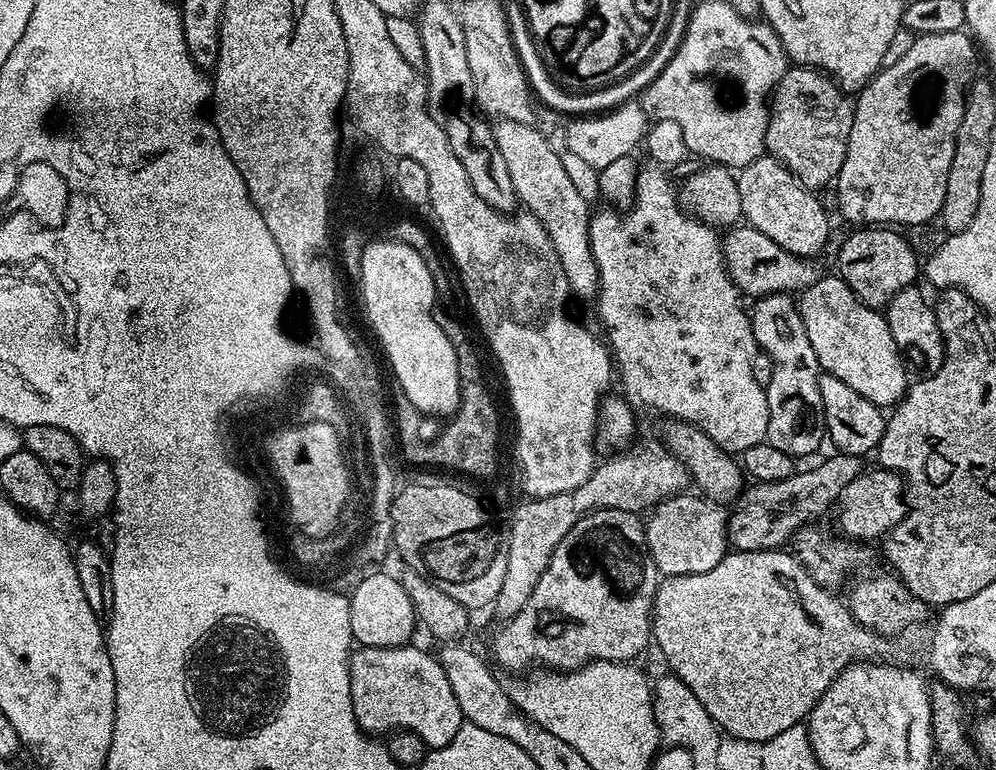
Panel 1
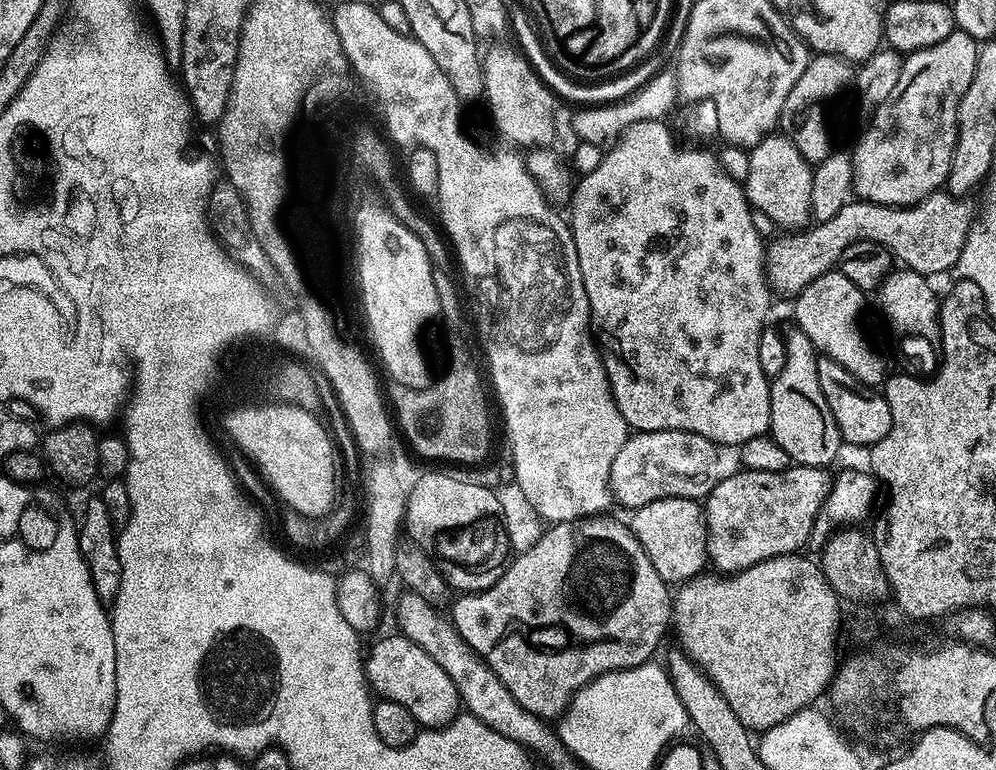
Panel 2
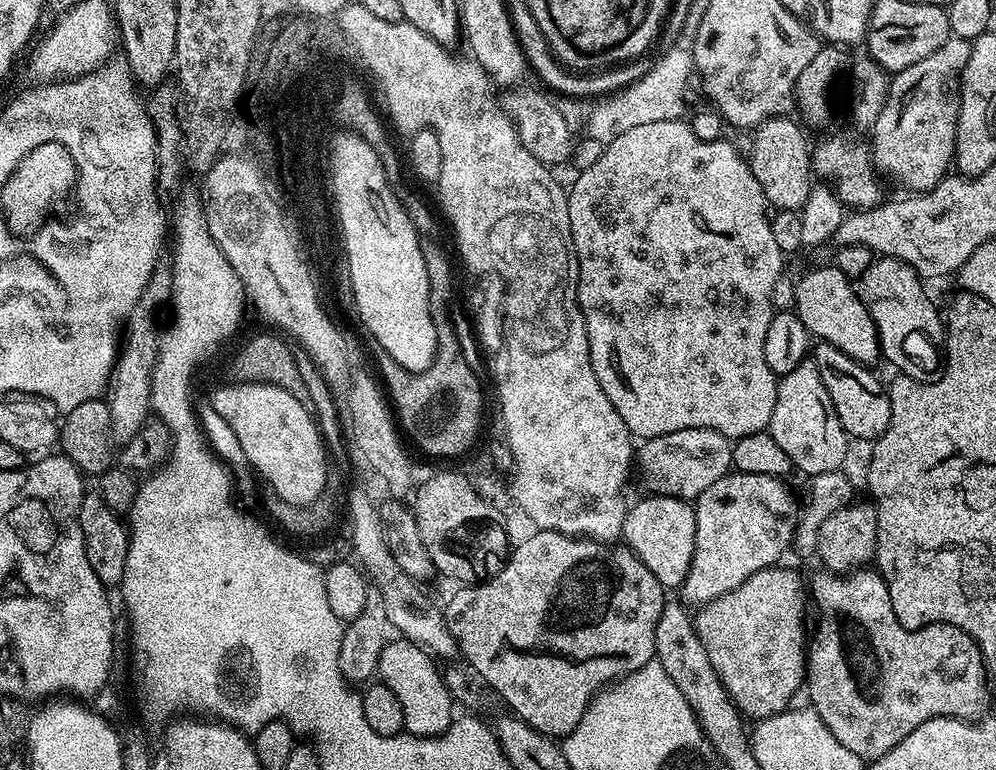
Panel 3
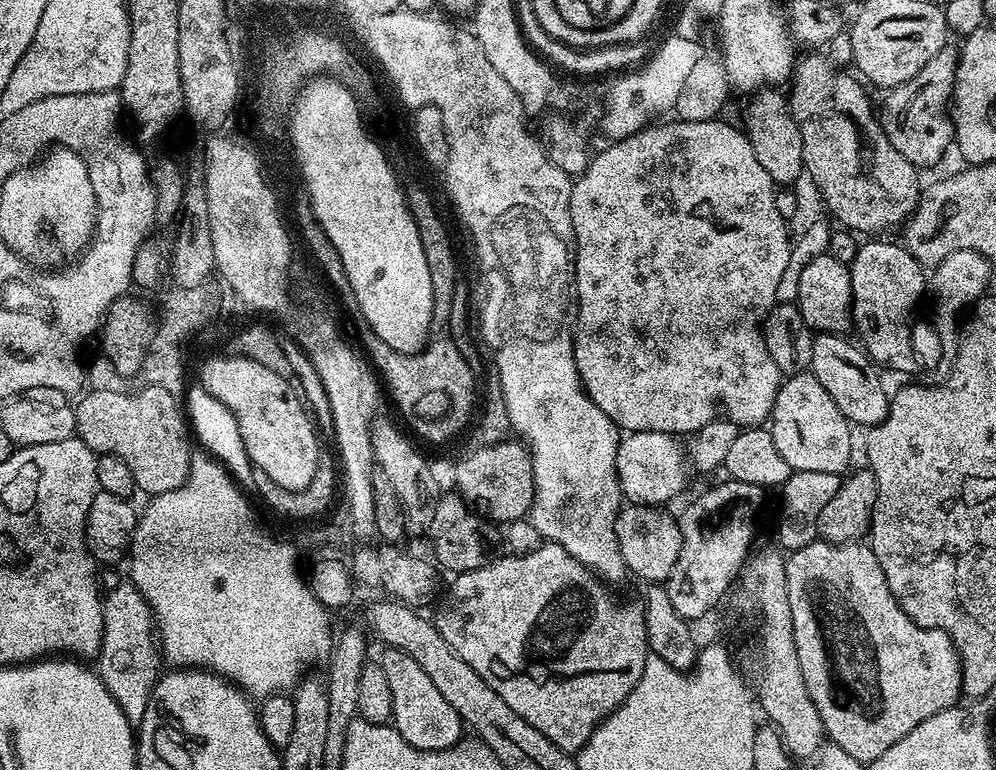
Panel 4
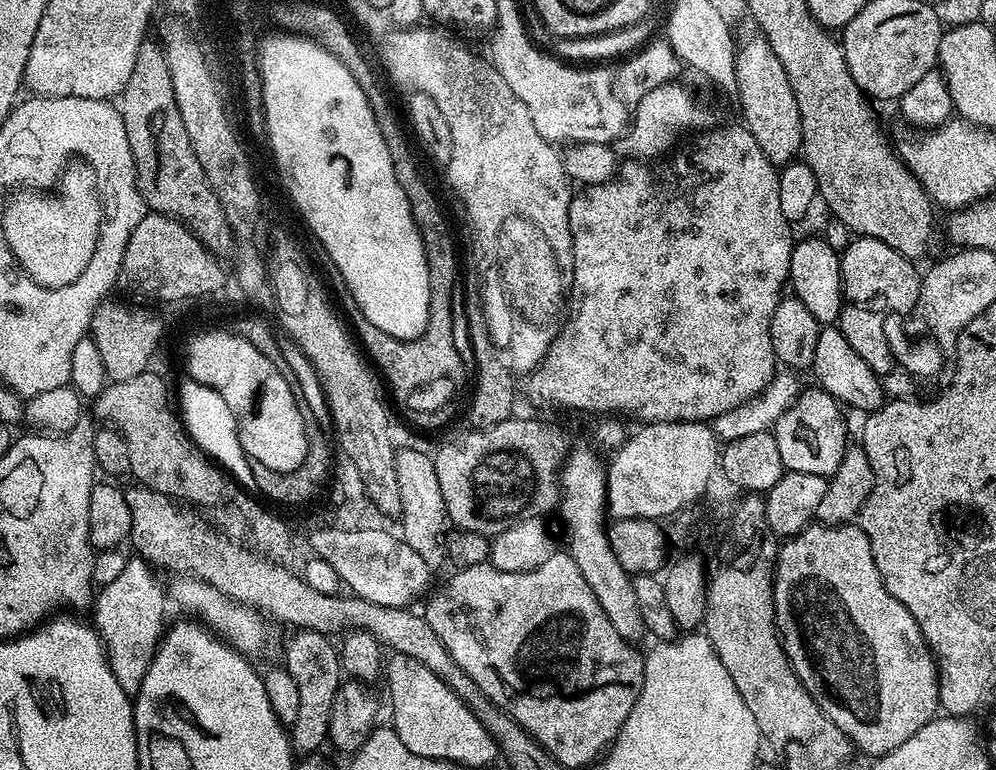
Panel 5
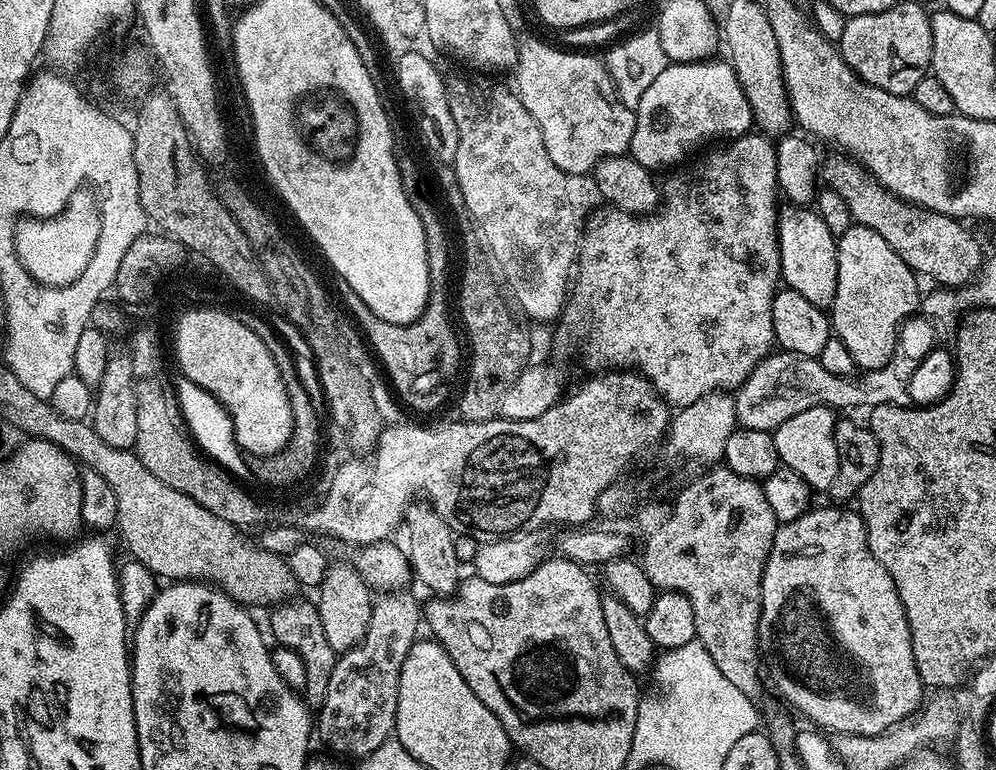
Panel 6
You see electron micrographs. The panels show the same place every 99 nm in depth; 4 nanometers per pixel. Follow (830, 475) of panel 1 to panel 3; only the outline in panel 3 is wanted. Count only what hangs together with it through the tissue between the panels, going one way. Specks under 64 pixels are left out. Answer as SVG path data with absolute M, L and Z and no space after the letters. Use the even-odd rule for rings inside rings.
M735 470L728 473L728 475L718 478L718 482L714 482L714 486L709 486L707 490L702 490L702 494L696 497L694 507L696 509L696 533L694 534L694 558L690 562L690 570L686 574L682 585L683 599L689 605L703 606L709 604L711 600L716 600L722 594L726 594L730 590L734 590L738 586L742 586L742 582L746 582L746 578L750 578L758 570L763 568L771 568L777 563L776 560L785 551L786 553L792 547L792 539L796 533L796 522L798 519L798 496L791 492L790 489L784 485L785 481L779 476L767 476L766 474L746 474L745 472L737 472Z

